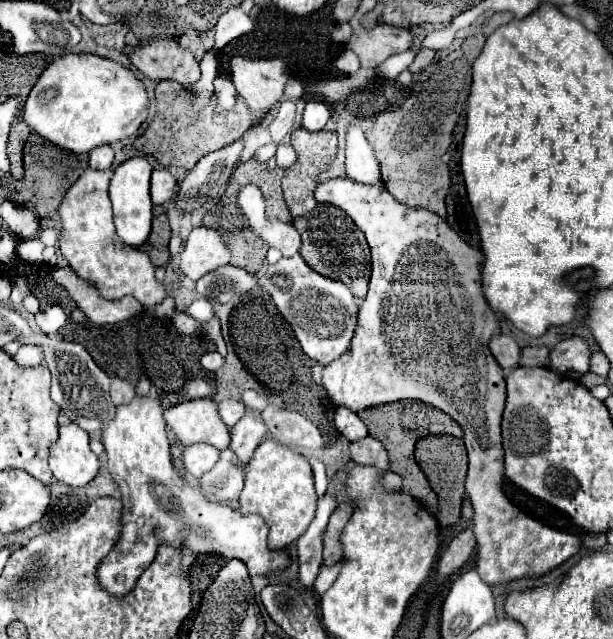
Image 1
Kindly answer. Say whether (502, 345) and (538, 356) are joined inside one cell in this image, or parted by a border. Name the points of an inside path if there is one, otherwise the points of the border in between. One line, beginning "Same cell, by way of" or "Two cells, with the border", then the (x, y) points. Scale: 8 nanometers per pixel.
Two cells, with the border (519, 365), (522, 346)

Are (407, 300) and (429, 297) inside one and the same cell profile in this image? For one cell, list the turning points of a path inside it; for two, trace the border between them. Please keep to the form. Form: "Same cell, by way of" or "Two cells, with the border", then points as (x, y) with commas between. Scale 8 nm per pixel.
Same cell, by way of (417, 292), (432, 292)

